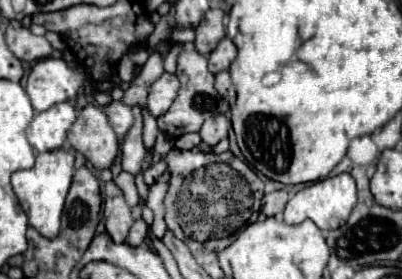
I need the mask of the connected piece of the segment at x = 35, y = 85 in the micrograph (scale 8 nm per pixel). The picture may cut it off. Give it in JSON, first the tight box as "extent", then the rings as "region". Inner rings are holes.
{"extent":[27,57,83,111],"region":[[[47,57],[37,61],[27,79],[27,93],[35,111],[47,111],[55,103],[75,97],[83,85],[83,75],[71,71],[63,59]]]}

